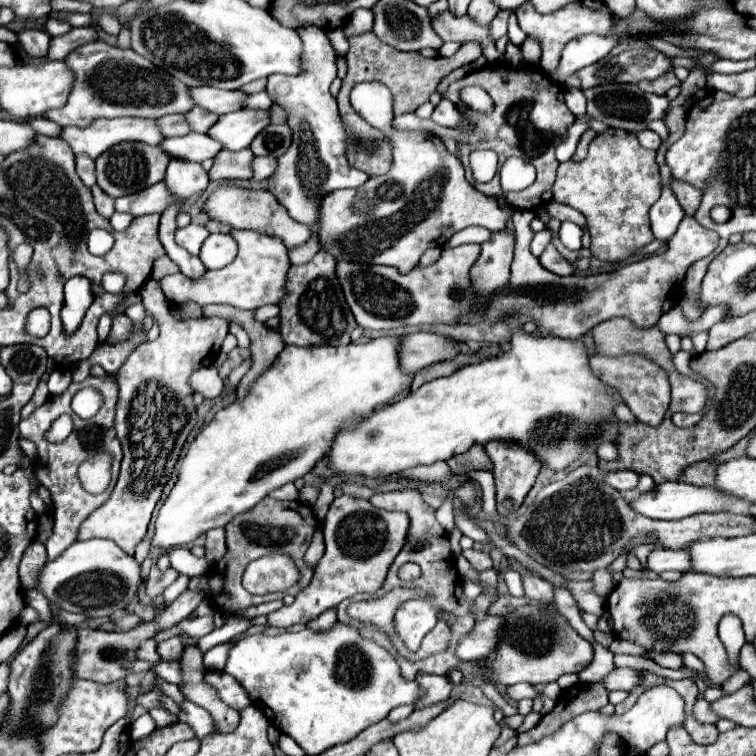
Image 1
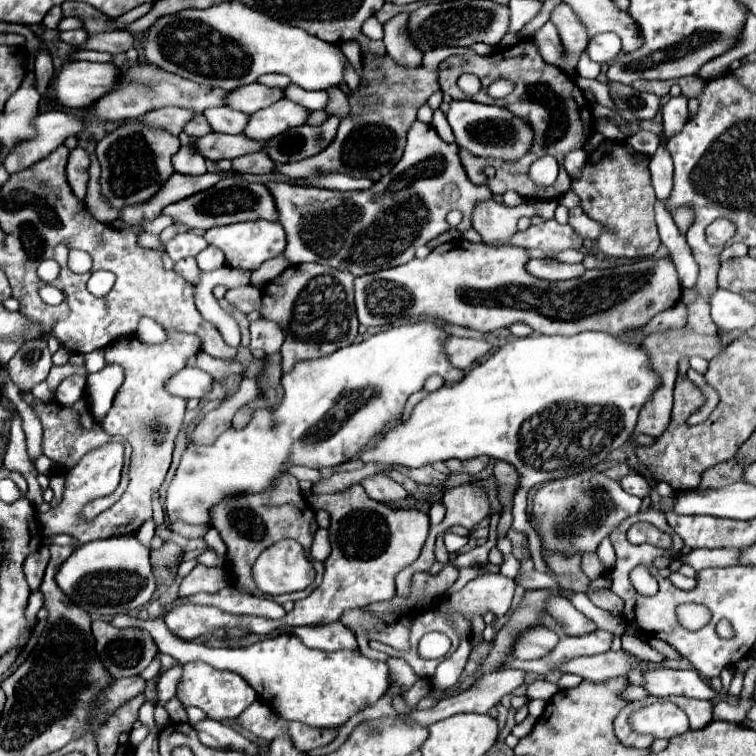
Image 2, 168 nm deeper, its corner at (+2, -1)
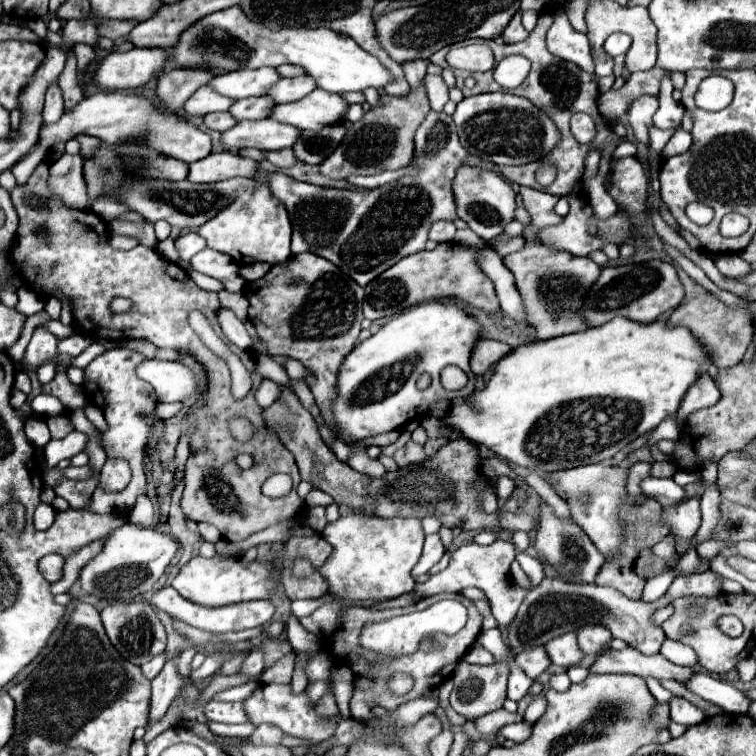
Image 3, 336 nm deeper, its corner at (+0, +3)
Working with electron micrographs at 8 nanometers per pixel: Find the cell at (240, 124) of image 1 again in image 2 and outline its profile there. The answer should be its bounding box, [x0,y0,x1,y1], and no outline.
[242,99,308,141]

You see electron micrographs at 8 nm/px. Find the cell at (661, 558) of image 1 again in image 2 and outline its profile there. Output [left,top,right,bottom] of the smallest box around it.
[680,549,738,571]

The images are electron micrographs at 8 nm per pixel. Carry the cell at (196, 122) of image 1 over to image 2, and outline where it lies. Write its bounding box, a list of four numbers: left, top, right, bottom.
[202,107,246,135]

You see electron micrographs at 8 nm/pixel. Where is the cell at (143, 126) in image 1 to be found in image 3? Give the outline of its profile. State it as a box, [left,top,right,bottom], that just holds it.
[184,85,236,117]

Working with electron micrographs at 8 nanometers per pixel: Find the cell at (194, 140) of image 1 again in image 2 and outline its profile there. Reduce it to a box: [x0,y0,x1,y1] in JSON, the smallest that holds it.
[194,133,264,161]

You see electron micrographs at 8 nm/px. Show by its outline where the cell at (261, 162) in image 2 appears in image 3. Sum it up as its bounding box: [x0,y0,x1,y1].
[266,149,298,167]

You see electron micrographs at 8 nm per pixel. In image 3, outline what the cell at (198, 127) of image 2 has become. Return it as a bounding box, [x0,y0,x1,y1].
[204,113,238,133]

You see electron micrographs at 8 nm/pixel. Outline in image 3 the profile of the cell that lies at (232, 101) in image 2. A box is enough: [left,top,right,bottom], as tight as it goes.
[268,75,316,103]

